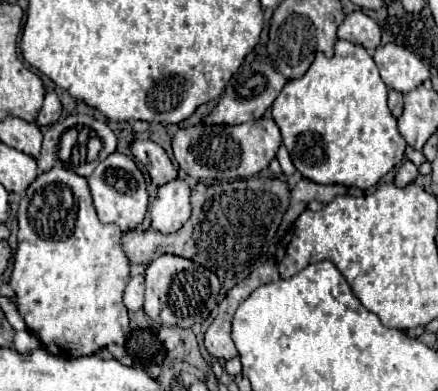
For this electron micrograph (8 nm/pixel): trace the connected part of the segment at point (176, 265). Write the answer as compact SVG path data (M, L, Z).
M159 256L145 270L145 314L165 326L191 328L203 322L217 306L219 280L207 268L181 258L181 256Z

